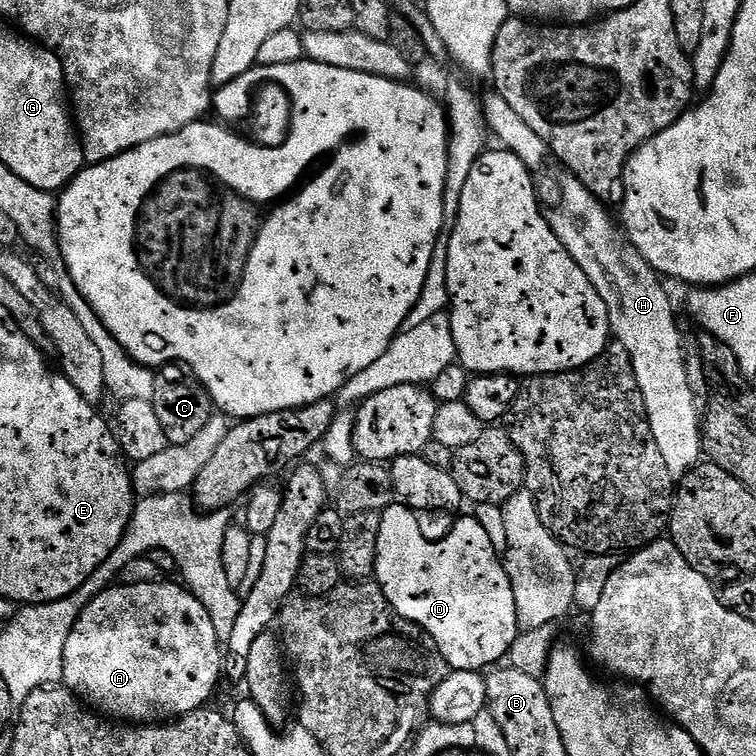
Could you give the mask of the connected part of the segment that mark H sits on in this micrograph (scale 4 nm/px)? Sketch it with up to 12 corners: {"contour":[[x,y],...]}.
{"contour":[[576,176],[548,224],[606,302],[672,477],[702,460],[658,273]]}

